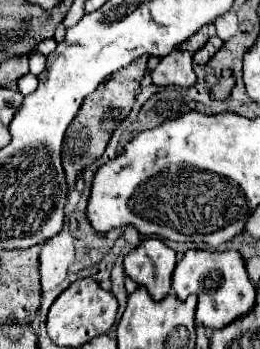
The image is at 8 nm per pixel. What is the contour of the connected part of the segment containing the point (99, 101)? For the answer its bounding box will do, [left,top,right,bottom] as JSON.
[62,55,148,187]

